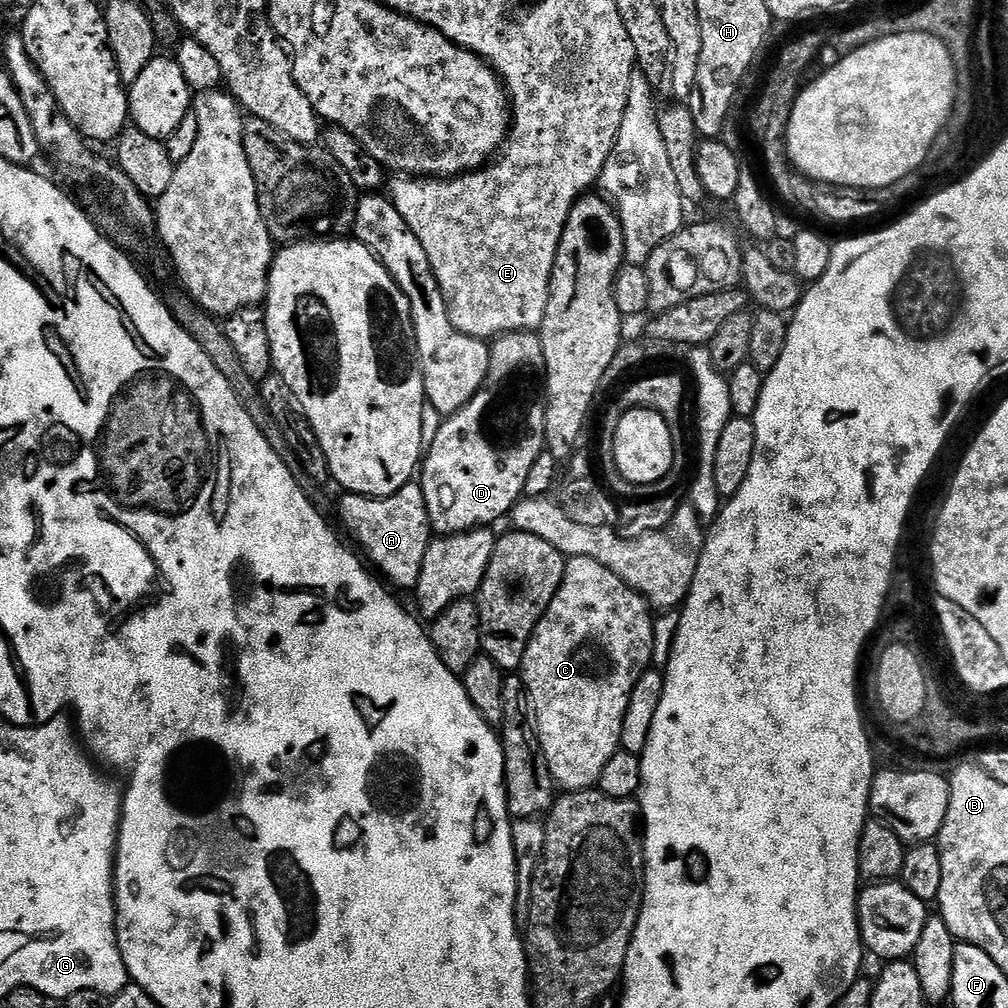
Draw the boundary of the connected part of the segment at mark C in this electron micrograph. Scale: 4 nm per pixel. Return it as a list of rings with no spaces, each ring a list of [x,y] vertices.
[[[581,556],[567,557],[562,582],[546,614],[542,614],[518,669],[528,695],[534,740],[557,789],[564,792],[595,789],[606,762],[621,751],[620,739],[624,736],[624,719],[632,704],[632,691],[652,660],[652,616],[653,609],[618,574],[606,570],[602,562]]]

